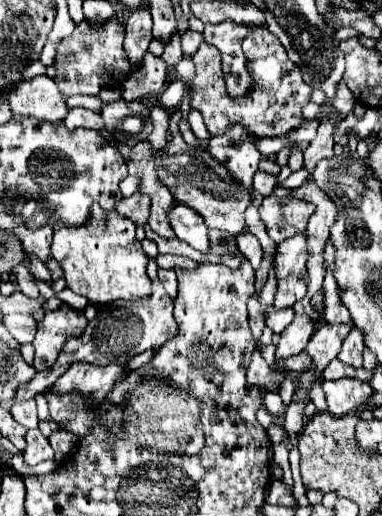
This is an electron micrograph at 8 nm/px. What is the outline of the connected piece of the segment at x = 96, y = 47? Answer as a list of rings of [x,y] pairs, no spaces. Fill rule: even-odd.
[[[117,18],[107,20],[99,28],[93,28],[89,20],[83,20],[75,26],[73,34],[63,38],[59,48],[57,48],[57,58],[55,58],[55,84],[59,86],[63,96],[99,96],[99,92],[105,88],[103,78],[107,78],[109,88],[121,90],[123,82],[139,70],[137,64],[131,64],[125,48],[125,28],[117,22]],[[67,56],[71,60],[67,60]]]

